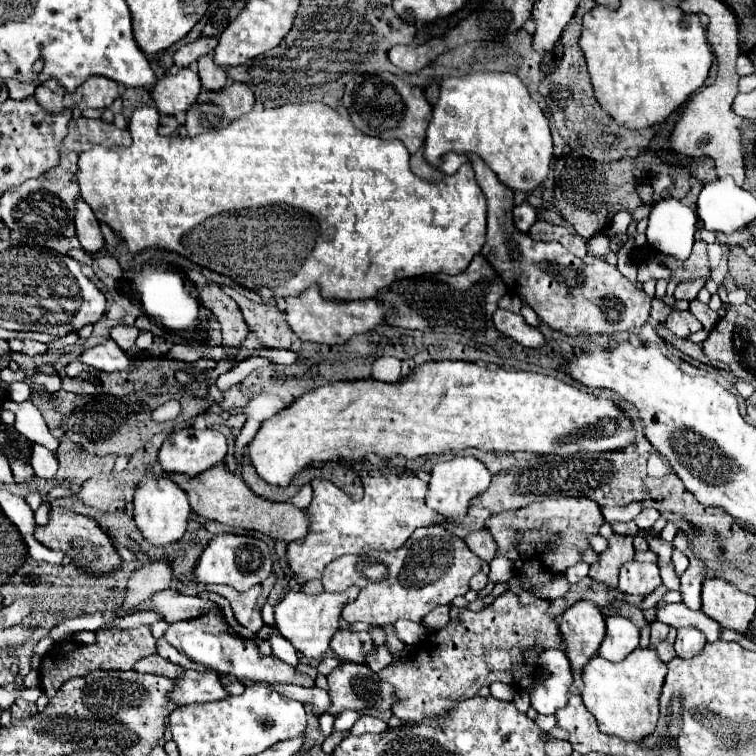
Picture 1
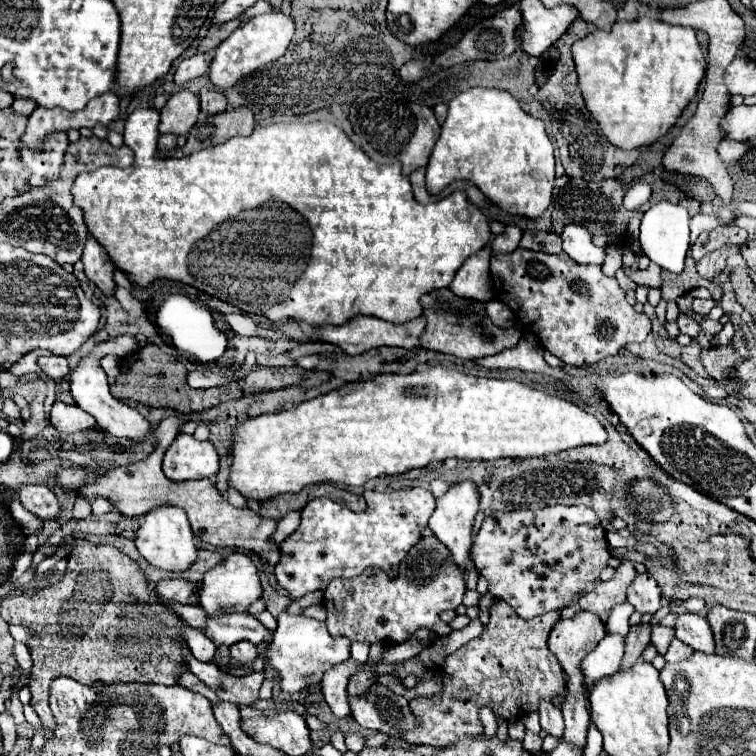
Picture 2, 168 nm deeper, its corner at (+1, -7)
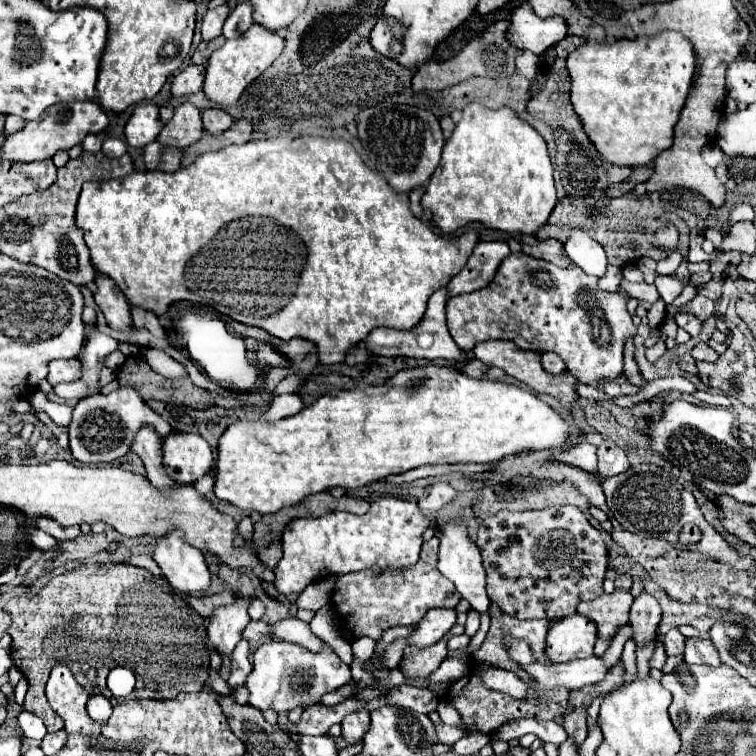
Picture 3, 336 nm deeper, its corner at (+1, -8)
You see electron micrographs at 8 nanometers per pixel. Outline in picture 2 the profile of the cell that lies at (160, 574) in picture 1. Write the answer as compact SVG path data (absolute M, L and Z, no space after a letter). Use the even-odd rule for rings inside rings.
M162 580L154 588L162 598L168 598L178 604L188 604L188 598L198 590L196 584L190 584L186 580Z

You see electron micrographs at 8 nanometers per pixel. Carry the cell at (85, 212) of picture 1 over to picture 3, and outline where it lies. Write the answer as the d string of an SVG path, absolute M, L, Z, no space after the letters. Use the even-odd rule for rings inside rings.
M96 271L94 277L96 283L96 291L94 291L94 301L96 305L102 309L108 325L112 329L124 331L132 325L132 317L130 317L130 305L124 299L124 293L120 291L120 287L106 275Z

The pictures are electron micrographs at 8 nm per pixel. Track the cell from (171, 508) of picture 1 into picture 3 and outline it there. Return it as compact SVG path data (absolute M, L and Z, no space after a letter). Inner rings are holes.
M180 529L156 537L152 559L174 589L182 593L204 591L210 585L210 571L204 563L204 555L182 537L184 533L180 533Z

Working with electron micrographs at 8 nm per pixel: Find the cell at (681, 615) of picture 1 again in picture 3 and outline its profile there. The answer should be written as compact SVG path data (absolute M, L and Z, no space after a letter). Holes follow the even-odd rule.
M688 637L684 649L684 661L690 663L706 663L706 665L720 665L720 657L716 647L706 637Z

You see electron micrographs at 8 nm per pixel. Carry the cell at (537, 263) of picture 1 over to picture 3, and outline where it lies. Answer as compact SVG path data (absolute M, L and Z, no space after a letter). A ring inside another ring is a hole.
M510 253L498 267L494 279L486 289L450 297L446 303L448 331L456 345L464 351L472 351L478 341L486 339L510 339L520 349L546 353L554 351L566 363L580 383L596 385L600 379L614 379L622 375L622 353L628 337L636 337L638 329L632 323L632 315L626 309L626 299L616 291L608 293L598 287L598 277L584 273L578 265L558 267L544 259L528 257L526 253Z

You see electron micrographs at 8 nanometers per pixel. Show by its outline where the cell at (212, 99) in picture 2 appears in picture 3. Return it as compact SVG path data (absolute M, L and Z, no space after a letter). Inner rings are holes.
M212 107L212 109L202 111L202 121L204 121L204 129L208 133L222 133L224 129L228 129L232 125L234 119L226 111Z

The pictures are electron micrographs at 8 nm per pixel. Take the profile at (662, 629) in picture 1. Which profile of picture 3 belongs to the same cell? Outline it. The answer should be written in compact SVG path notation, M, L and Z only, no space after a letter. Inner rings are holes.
M670 629L664 637L662 637L664 649L668 655L680 655L684 651L684 635L678 629Z

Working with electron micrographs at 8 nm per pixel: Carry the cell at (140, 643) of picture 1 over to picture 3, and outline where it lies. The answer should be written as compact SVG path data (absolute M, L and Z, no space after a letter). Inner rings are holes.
M84 563L84 565L80 565L78 569L72 569L72 571L62 573L60 577L52 577L52 579L44 585L44 589L42 589L36 597L32 597L30 601L28 601L26 597L12 597L12 599L8 599L6 605L4 605L4 611L10 613L10 617L12 617L12 623L10 623L10 629L8 629L8 633L12 635L10 655L12 655L14 665L22 671L22 675L28 679L28 685L30 685L30 687L28 687L28 693L26 693L26 699L24 699L24 709L30 711L30 713L34 713L36 717L40 717L50 733L64 729L64 721L52 711L52 707L48 705L46 695L44 695L44 685L46 685L46 681L48 681L48 675L50 675L52 667L56 667L56 665L66 665L70 671L74 671L74 675L76 675L76 679L80 681L80 685L82 685L82 687L88 687L90 693L94 693L94 687L96 687L96 685L102 687L102 695L108 697L108 699L112 697L112 693L110 693L108 687L106 687L108 671L114 669L114 667L118 667L118 665L120 665L120 667L128 667L130 671L136 671L136 673L134 673L134 675L136 675L136 689L132 691L132 697L134 697L134 699L170 699L170 697L176 697L176 695L182 693L182 691L188 691L188 693L190 693L190 691L202 691L202 687L208 683L208 667L210 667L210 663L208 663L208 649L206 649L208 639L206 639L204 619L202 619L194 609L190 609L190 613L188 613L188 609L190 609L190 607L186 605L186 601L182 599L182 595L180 595L176 589L172 589L164 577L156 577L156 575L152 575L150 571L146 571L146 569L142 569L142 567L132 567L132 565L128 565L128 563L110 563L110 565Z

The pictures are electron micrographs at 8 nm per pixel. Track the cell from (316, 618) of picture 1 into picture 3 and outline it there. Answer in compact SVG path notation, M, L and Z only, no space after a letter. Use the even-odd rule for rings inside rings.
M272 639L254 651L254 669L248 675L246 687L250 691L248 701L252 707L260 711L274 709L276 713L288 713L298 705L310 707L318 703L324 693L336 691L350 681L350 665L346 665L328 643L322 645L322 651L312 653L302 645Z

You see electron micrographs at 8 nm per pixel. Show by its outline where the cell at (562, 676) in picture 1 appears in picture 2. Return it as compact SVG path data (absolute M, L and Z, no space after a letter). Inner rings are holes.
M544 702L544 704L540 704L538 714L542 730L546 730L554 738L560 738L564 734L564 720L562 720L560 708L556 708L554 704Z

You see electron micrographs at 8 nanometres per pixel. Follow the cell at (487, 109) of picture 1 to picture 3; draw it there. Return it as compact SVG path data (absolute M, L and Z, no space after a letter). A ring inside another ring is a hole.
M468 103L462 109L462 119L456 123L450 139L444 143L440 165L428 181L422 205L432 211L432 221L444 233L452 233L470 221L480 221L490 229L534 235L540 225L546 223L556 205L554 167L544 137L508 107L488 109L480 103Z

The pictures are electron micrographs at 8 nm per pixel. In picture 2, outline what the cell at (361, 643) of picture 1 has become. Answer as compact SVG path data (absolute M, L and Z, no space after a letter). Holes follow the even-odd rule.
M358 672L350 678L348 682L348 698L356 698L356 696L366 696L368 686L372 686L376 682L376 676L372 672Z

